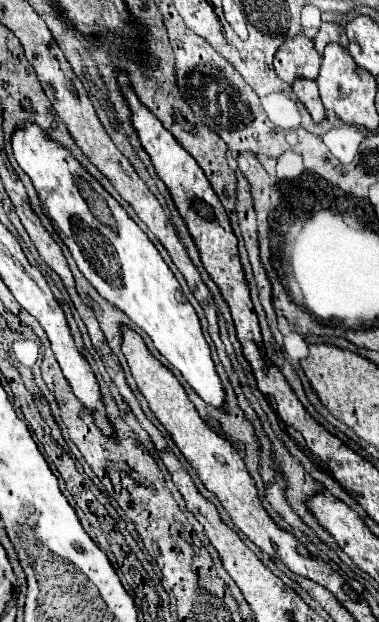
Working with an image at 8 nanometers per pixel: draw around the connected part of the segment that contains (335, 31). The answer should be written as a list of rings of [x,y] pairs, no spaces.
[[[321,24],[317,36],[313,38],[315,42],[315,48],[317,52],[321,54],[323,48],[329,44],[329,42],[337,42],[341,44],[343,48],[347,48],[347,36],[345,36],[345,30],[339,26],[339,24]]]

